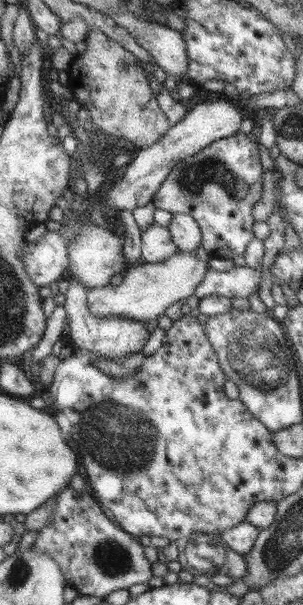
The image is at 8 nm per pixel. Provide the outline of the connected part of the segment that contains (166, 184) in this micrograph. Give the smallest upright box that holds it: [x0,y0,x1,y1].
[152,131,264,259]

